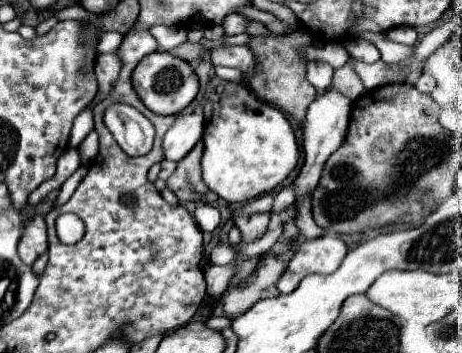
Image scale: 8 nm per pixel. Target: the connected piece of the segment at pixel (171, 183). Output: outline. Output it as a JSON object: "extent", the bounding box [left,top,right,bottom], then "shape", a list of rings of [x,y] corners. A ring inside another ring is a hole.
{"extent":[166,140,218,202],"shape":[[[200,140],[200,142],[188,152],[188,156],[184,156],[184,160],[178,162],[174,174],[166,180],[168,188],[178,196],[180,202],[192,200],[194,194],[204,194],[206,202],[218,200],[218,194],[212,192],[212,190],[204,184],[204,180],[202,180],[202,168],[200,168],[202,150],[204,150],[204,142]]]}

